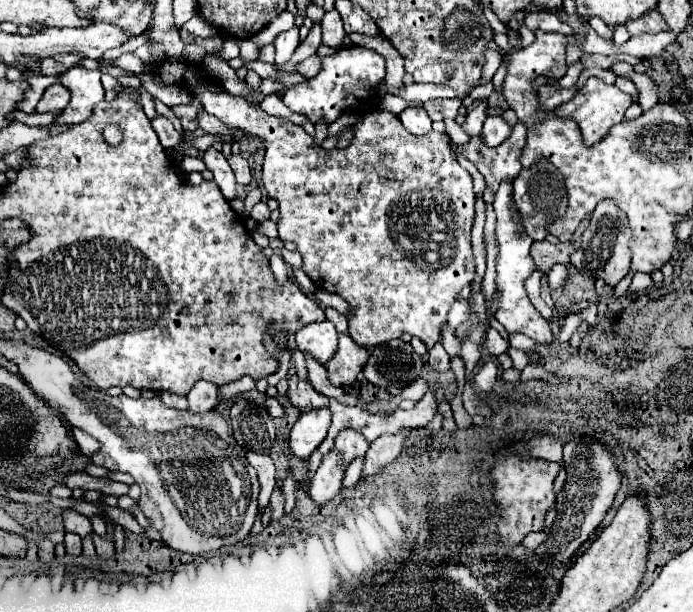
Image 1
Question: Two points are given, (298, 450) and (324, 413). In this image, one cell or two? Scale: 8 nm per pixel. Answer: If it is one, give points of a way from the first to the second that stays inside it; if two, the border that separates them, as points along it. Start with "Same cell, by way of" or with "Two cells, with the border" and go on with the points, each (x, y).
Same cell, by way of (301, 443)

